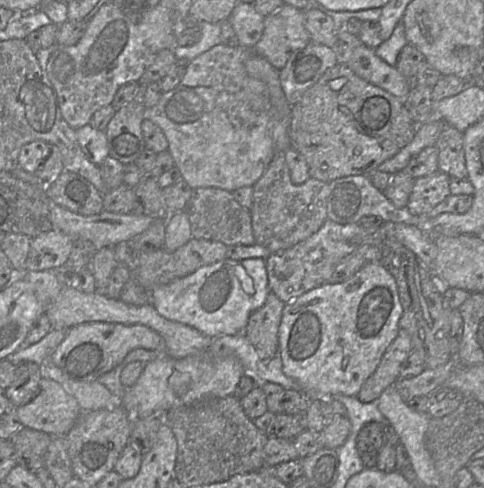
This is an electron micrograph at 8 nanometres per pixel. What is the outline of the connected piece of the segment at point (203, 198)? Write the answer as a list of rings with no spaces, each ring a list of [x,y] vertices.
[[[216,187],[194,189],[186,204],[185,213],[189,218],[193,238],[220,241],[227,246],[256,243],[250,211],[240,205],[227,190]]]

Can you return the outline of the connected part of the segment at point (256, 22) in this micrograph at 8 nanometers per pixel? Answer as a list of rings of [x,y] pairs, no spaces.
[[[237,2],[229,21],[238,38],[238,46],[253,48],[260,40],[264,17],[255,10],[253,3]]]

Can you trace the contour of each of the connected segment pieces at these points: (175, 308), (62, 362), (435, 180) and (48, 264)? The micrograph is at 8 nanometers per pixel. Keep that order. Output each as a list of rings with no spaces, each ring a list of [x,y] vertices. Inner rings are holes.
[[[225,258],[160,286],[151,293],[151,304],[164,318],[215,338],[242,333],[251,314],[265,304],[269,292],[265,260]]]
[[[89,322],[67,330],[63,341],[52,352],[49,359],[62,373],[74,381],[97,381],[103,374],[116,368],[134,349],[163,353],[164,340],[153,329],[136,324]]]
[[[441,171],[416,178],[405,208],[405,217],[424,218],[429,211],[451,195],[451,177]]]
[[[52,229],[30,239],[30,249],[25,262],[26,271],[62,269],[72,249],[71,237]]]

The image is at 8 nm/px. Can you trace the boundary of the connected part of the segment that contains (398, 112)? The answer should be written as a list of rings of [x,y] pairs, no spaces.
[[[343,62],[327,69],[299,102],[291,107],[290,148],[304,156],[309,175],[323,182],[370,175],[380,164],[395,156],[414,138],[417,126],[403,101],[386,90],[358,77]]]

